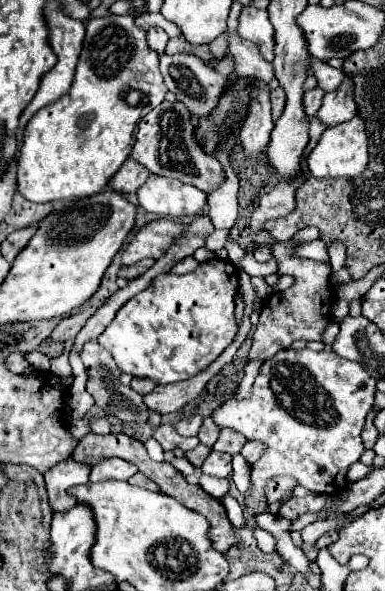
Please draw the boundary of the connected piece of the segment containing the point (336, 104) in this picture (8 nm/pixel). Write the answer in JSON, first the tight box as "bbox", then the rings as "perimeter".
{"bbox":[317,73,357,127],"perimeter":[[[345,73],[343,85],[335,93],[325,93],[323,105],[321,105],[319,113],[317,113],[317,119],[327,123],[329,127],[353,119],[357,115],[357,106],[355,101],[353,101],[351,89],[353,89],[351,75]]]}

